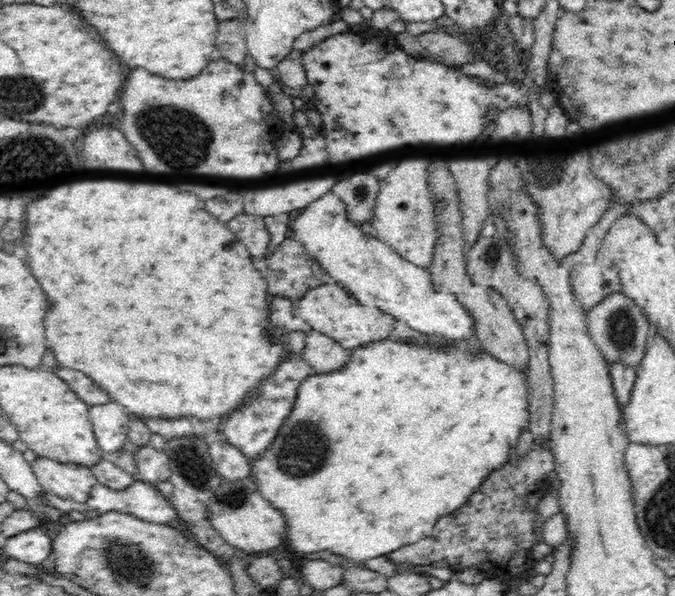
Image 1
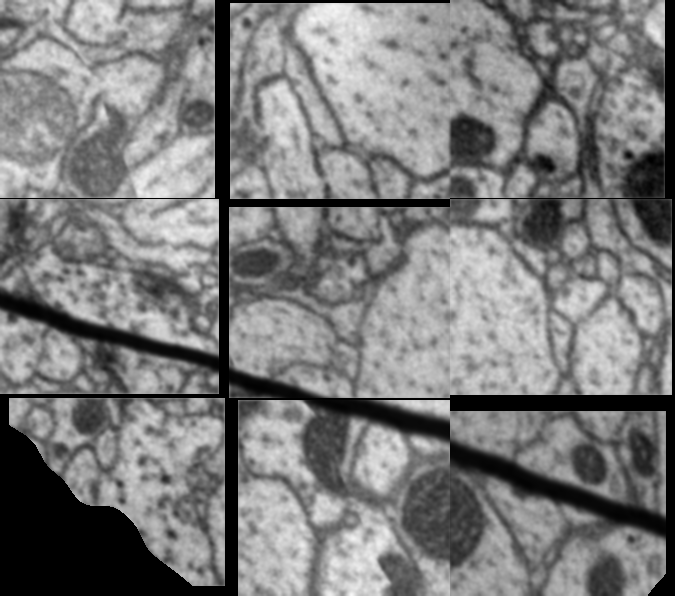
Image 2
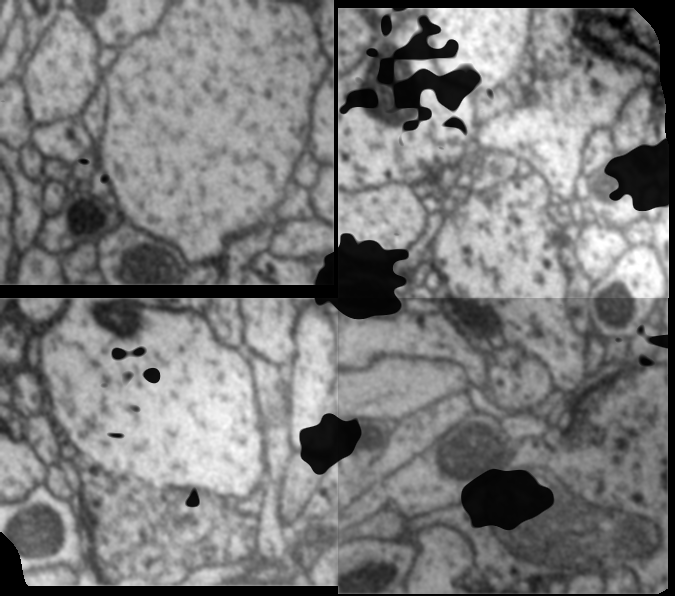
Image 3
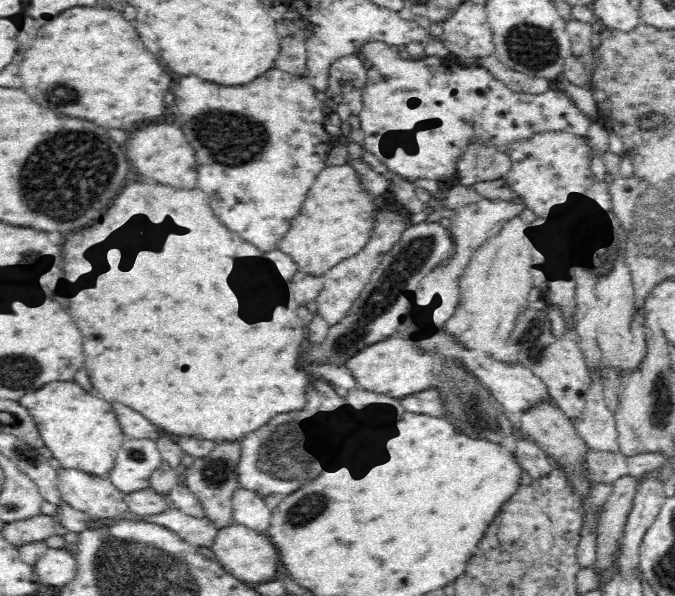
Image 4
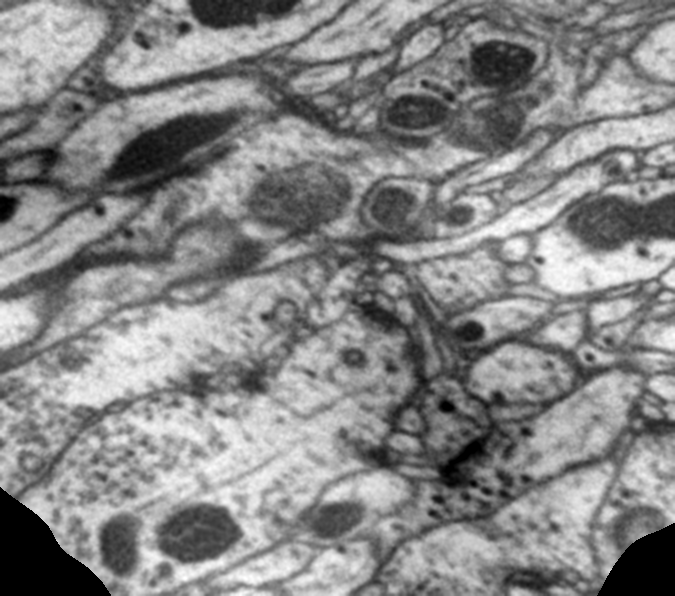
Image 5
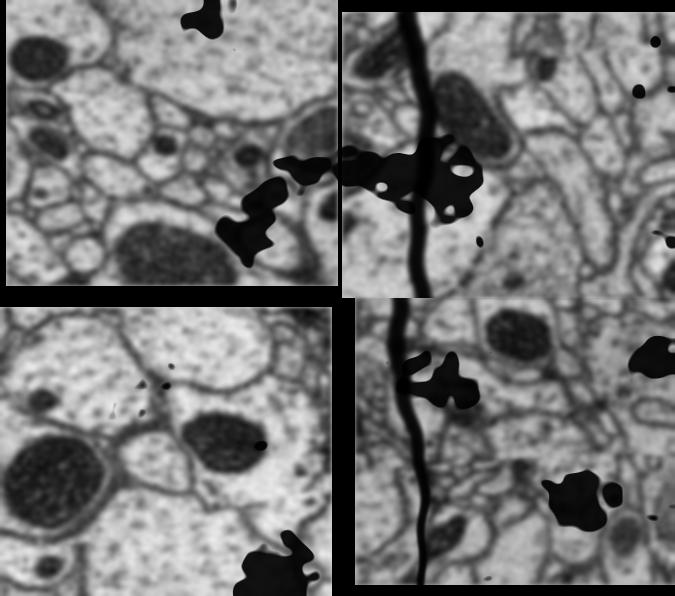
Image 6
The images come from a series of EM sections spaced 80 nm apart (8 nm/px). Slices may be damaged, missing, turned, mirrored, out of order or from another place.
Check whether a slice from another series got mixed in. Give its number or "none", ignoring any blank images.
5

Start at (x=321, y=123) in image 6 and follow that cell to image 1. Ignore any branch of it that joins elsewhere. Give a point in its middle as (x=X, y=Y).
(x=252, y=429)

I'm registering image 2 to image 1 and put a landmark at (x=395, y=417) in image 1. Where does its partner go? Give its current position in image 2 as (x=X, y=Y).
(x=391, y=90)

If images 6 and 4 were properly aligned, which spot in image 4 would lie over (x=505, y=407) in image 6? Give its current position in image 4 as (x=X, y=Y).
(x=517, y=119)

